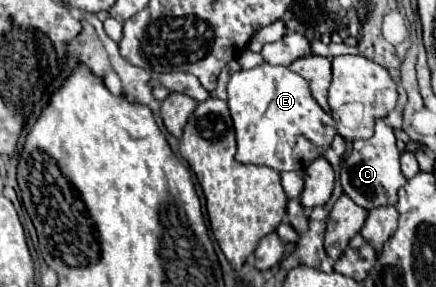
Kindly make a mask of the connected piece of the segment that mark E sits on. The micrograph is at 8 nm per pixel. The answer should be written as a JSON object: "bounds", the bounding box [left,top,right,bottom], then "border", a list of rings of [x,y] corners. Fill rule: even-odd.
{"bounds":[227,63,337,173],"border":[[[263,63],[247,71],[241,69],[231,75],[227,93],[237,135],[235,159],[239,163],[267,165],[279,173],[301,171],[329,149],[337,133],[333,117],[311,97],[307,81],[289,67]]]}

